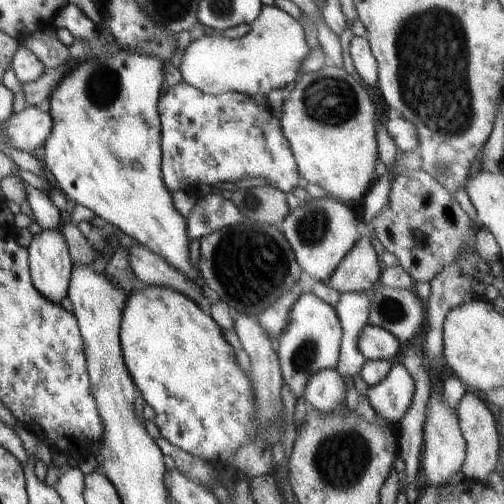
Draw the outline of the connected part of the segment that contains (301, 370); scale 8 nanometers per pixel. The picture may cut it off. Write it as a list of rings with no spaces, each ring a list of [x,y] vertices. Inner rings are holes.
[[[315,292],[304,293],[296,300],[296,304],[288,313],[286,328],[278,336],[279,348],[277,352],[282,380],[284,385],[287,385],[294,393],[296,400],[304,396],[304,387],[314,374],[318,374],[320,370],[334,370],[336,368],[340,356],[342,333],[342,326],[336,311],[332,306],[328,306],[326,302],[319,299]]]

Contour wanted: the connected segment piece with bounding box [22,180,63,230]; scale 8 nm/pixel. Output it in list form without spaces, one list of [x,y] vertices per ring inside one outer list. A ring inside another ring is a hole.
[[[24,180],[22,184],[26,188],[26,198],[33,210],[34,220],[42,226],[42,230],[60,229],[63,222],[62,214],[50,200],[49,193],[30,186]]]

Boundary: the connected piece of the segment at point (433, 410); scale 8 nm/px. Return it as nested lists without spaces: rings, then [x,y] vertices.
[[[435,385],[430,388],[430,400],[426,408],[426,420],[422,428],[422,470],[434,485],[445,485],[453,474],[461,470],[466,458],[467,444],[462,436],[456,412],[446,404],[442,392]]]

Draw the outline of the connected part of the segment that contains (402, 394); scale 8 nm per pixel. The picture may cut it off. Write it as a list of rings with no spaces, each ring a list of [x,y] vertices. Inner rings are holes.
[[[397,358],[386,378],[376,386],[369,387],[366,399],[378,418],[384,418],[396,428],[408,412],[415,392],[414,378]]]

